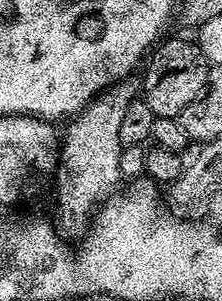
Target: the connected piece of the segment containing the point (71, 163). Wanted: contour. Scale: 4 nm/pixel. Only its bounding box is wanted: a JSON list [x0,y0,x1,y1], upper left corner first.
[52,78,140,236]

